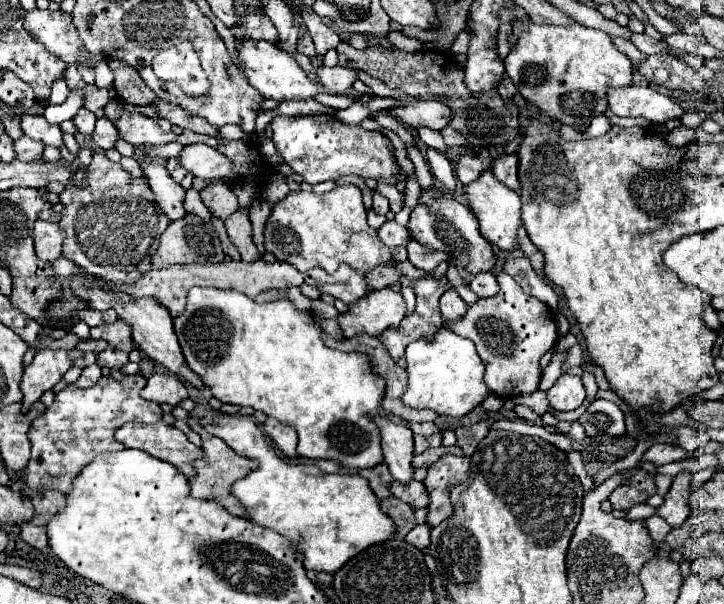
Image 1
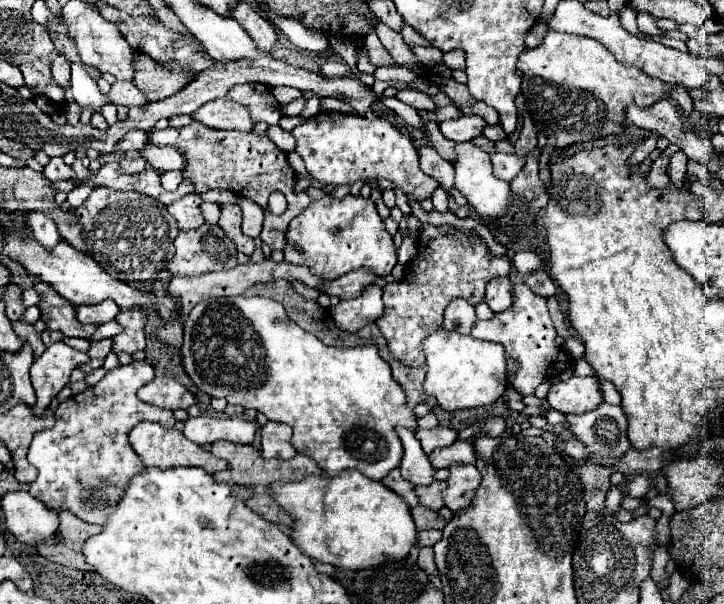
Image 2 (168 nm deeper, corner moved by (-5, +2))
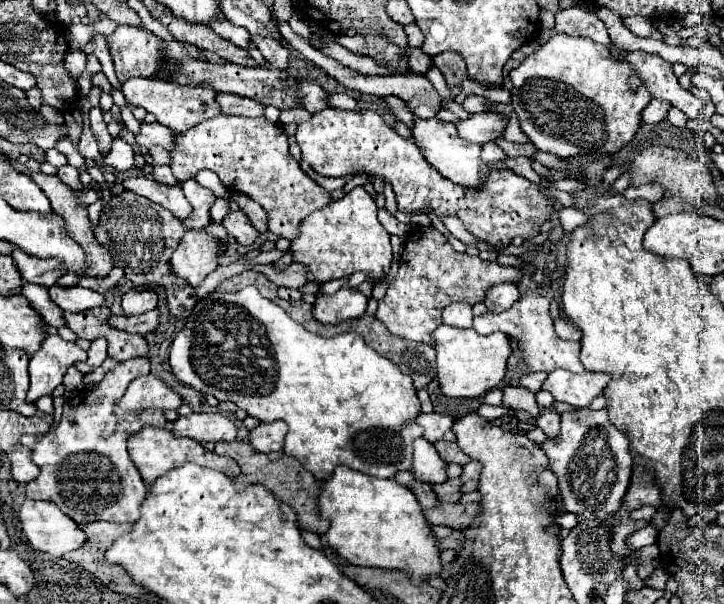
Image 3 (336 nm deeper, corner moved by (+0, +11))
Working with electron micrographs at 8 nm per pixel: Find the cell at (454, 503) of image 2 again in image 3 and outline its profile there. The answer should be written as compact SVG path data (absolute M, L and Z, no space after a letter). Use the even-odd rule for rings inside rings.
M469 461L467 465L463 465L463 493L467 491L475 491L479 485L479 473L481 473L481 463L479 461Z

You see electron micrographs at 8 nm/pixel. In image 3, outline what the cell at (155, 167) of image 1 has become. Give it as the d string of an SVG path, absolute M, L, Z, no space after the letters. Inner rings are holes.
M193 179L181 183L181 187L183 187L183 193L185 193L187 201L193 205L193 217L189 217L189 221L183 221L183 225L187 229L203 229L203 227L207 227L211 223L209 209L211 209L211 205L213 205L213 201L217 197L213 195L211 189L201 187Z

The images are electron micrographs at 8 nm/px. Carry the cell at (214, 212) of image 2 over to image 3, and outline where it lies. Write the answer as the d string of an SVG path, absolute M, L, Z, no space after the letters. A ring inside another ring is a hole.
M217 199L213 203L213 209L211 209L211 217L213 217L213 223L221 223L221 219L229 213L229 201L227 199Z

